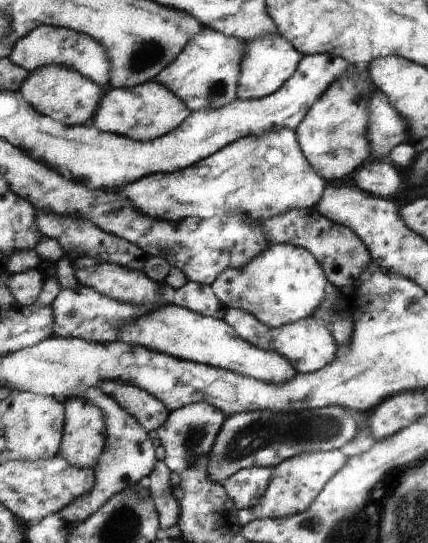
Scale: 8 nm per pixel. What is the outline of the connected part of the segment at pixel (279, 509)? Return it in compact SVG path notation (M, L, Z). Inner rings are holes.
M340 450L299 454L287 459L285 462L281 462L280 465L272 468L271 485L268 487L267 493L263 494L261 503L257 503L255 507L251 508L251 513L257 519L273 519L289 517L308 510L309 506L319 497L324 486L347 463L347 457Z

